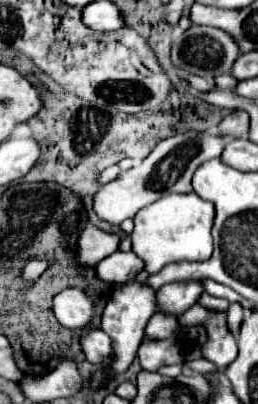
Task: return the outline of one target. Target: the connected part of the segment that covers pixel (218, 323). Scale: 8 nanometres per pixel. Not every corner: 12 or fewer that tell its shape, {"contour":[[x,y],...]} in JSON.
{"contour":[[193,305],[181,325],[203,325],[205,359],[227,367],[237,357],[237,341],[227,313]]}

